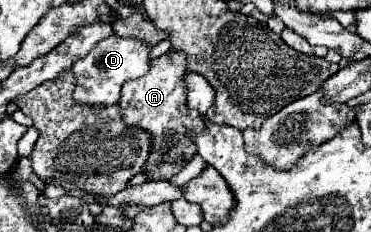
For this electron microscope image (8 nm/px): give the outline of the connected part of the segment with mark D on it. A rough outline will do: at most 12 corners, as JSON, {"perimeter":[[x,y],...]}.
{"perimeter":[[102,39],[72,65],[74,97],[114,105],[128,79],[150,71],[152,45]]}

